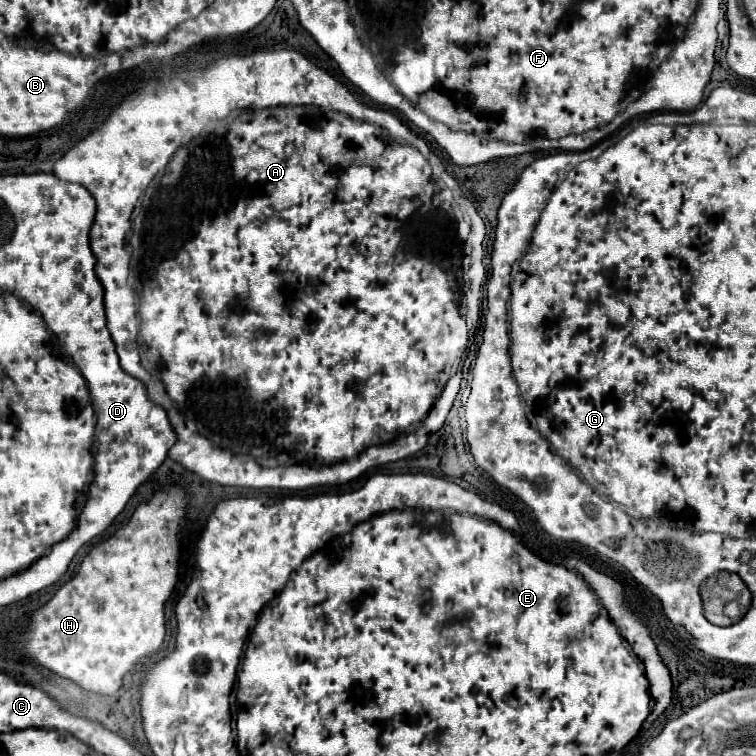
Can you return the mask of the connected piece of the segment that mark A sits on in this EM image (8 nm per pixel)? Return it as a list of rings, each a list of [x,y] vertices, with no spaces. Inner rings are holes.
[[[271,50],[271,52],[255,52],[255,54],[251,54],[251,56],[231,56],[231,58],[221,58],[221,60],[213,62],[211,66],[207,66],[205,70],[191,72],[191,74],[187,74],[185,78],[173,78],[173,80],[169,80],[169,82],[157,82],[157,80],[143,82],[135,94],[127,96],[127,98],[125,98],[125,100],[111,112],[111,116],[107,118],[107,122],[105,122],[99,130],[91,132],[85,140],[81,140],[77,146],[73,146],[73,148],[71,148],[61,160],[57,160],[55,166],[53,166],[53,174],[55,174],[57,178],[61,178],[61,180],[65,180],[65,182],[77,182],[77,184],[85,186],[85,188],[93,194],[93,198],[95,198],[95,202],[97,202],[97,214],[95,214],[95,222],[93,222],[93,228],[91,228],[91,250],[93,250],[93,254],[95,254],[95,258],[97,258],[95,272],[97,272],[97,276],[99,276],[99,280],[101,280],[101,284],[103,284],[103,288],[105,288],[107,328],[109,328],[109,332],[111,332],[111,336],[113,336],[113,342],[115,342],[115,346],[117,346],[117,354],[119,354],[119,358],[121,358],[121,366],[123,366],[123,370],[125,370],[127,374],[139,378],[139,380],[147,386],[147,390],[149,390],[149,398],[153,398],[153,402],[161,404],[161,406],[167,410],[169,420],[171,420],[171,424],[173,424],[173,428],[175,428],[175,432],[177,432],[177,438],[179,438],[179,440],[173,444],[173,448],[169,450],[169,458],[173,458],[175,462],[183,464],[187,470],[199,474],[201,478],[205,478],[205,480],[209,480],[209,482],[217,482],[217,484],[221,484],[221,486],[283,488],[283,490],[305,490],[305,488],[313,488],[313,486],[337,486],[337,484],[351,482],[351,480],[359,478],[361,474],[365,474],[367,470],[371,470],[371,468],[375,468],[375,466],[381,466],[381,464],[387,464],[387,462],[395,462],[395,460],[401,460],[401,458],[407,458],[407,456],[413,456],[415,452],[419,452],[419,450],[427,444],[427,436],[433,434],[433,432],[437,432],[437,430],[443,426],[443,422],[445,422],[445,418],[447,418],[447,414],[449,414],[449,410],[451,410],[451,404],[453,404],[453,400],[455,400],[455,396],[457,396],[457,392],[459,392],[461,376],[453,376],[453,378],[449,380],[449,370],[451,370],[451,364],[453,364],[453,360],[457,358],[459,350],[467,344],[467,326],[465,326],[465,318],[461,316],[461,304],[463,304],[463,296],[465,296],[463,290],[467,290],[465,284],[471,282],[471,276],[473,276],[475,272],[485,272],[483,262],[481,262],[481,260],[483,260],[483,246],[479,246],[479,244],[481,244],[481,242],[479,242],[481,236],[479,236],[479,234],[469,234],[469,224],[465,224],[465,220],[461,220],[461,224],[457,224],[457,220],[445,220],[445,216],[449,216],[449,212],[453,212],[453,192],[449,192],[449,183],[458,183],[458,179],[454,175],[457,174],[459,165],[455,164],[453,160],[449,158],[449,160],[446,159],[446,162],[442,159],[443,168],[441,168],[441,166],[439,166],[439,168],[433,168],[433,164],[429,164],[429,160],[431,160],[431,150],[427,148],[427,144],[425,144],[419,136],[415,136],[407,126],[403,126],[403,124],[399,122],[399,118],[394,114],[391,114],[391,112],[372,108],[361,102],[356,97],[355,93],[359,91],[363,94],[365,93],[350,80],[349,82],[354,86],[353,88],[345,87],[341,82],[337,82],[329,72],[325,72],[325,70],[319,68],[319,66],[315,66],[313,62],[309,62],[303,54],[299,54],[299,52],[295,52],[295,50]],[[303,104],[313,104],[313,106],[321,106],[321,108],[269,108],[269,106],[303,106]],[[251,106],[253,106],[253,108],[263,108],[263,110],[241,110],[241,112],[235,116],[235,120],[226,119],[231,110],[251,108]],[[183,144],[187,144],[189,148],[183,148],[183,150],[177,154],[177,160],[173,162],[173,168],[175,168],[175,164],[179,164],[177,170],[181,170],[181,172],[177,172],[177,176],[163,176],[163,178],[155,184],[153,194],[147,196],[147,198],[141,202],[139,212],[137,212],[137,216],[135,216],[135,220],[133,220],[133,228],[131,228],[131,212],[133,212],[133,208],[135,208],[135,202],[137,202],[139,196],[145,192],[145,188],[149,186],[149,182],[151,182],[159,172],[165,170],[165,166],[169,164],[169,160],[171,160],[171,156],[175,154],[175,150],[177,150],[179,146],[183,146]],[[129,230],[131,230],[131,236],[129,236],[131,264],[129,264],[129,254],[127,254],[127,250],[125,250],[125,234],[127,234]],[[135,290],[137,290],[139,300],[141,300],[141,306],[139,306],[139,316],[141,316],[141,344],[143,344],[147,350],[151,350],[153,354],[157,354],[157,360],[159,360],[159,362],[163,362],[165,368],[163,368],[161,380],[163,380],[165,386],[159,382],[159,378],[157,378],[155,374],[151,374],[151,372],[141,364],[141,356],[139,356],[139,352],[137,352],[137,348],[139,348],[139,346],[137,346],[139,318],[137,318],[137,294],[135,294]],[[177,408],[181,410],[181,414],[183,414],[187,420],[191,418],[191,420],[197,424],[197,430],[199,430],[203,436],[199,436],[197,432],[189,432],[189,430],[187,430],[185,420],[183,420],[183,416],[179,414]],[[421,420],[423,420],[423,428],[417,428],[417,432],[413,432],[413,434],[405,434],[409,426],[415,426],[415,424],[419,424]],[[251,458],[255,458],[255,460],[257,460],[259,464],[263,464],[263,466],[267,466],[267,464],[289,464],[289,462],[293,462],[293,466],[263,468],[263,466],[259,466],[259,464],[257,464],[255,460],[251,460]],[[295,462],[321,462],[321,464],[333,464],[333,466],[313,468],[313,466],[295,464]]]

